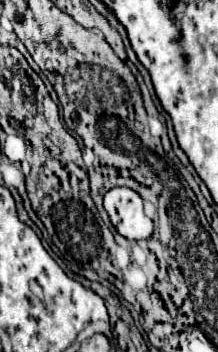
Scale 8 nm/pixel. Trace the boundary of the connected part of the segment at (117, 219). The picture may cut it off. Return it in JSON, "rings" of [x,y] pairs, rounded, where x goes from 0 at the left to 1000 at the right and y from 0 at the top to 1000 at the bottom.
{"rings":[[[523,531],[477,560],[477,588],[532,656],[587,685],[688,679],[697,622],[651,599],[651,560],[587,531]]]}

